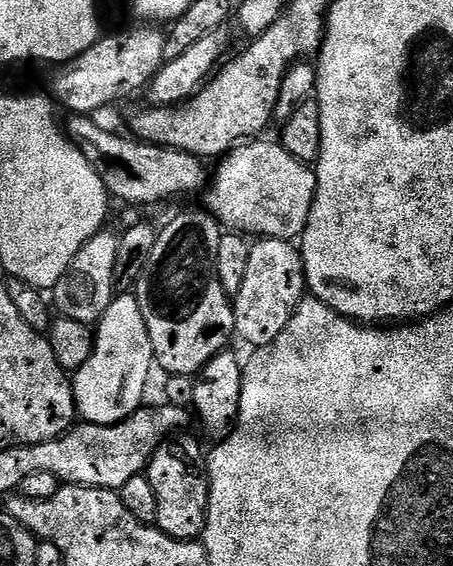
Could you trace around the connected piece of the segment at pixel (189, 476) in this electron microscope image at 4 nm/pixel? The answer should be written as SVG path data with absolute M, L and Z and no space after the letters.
M177 434L161 441L149 460L147 475L151 490L155 490L156 527L176 540L197 540L205 530L205 515L209 505L207 460L193 436Z

